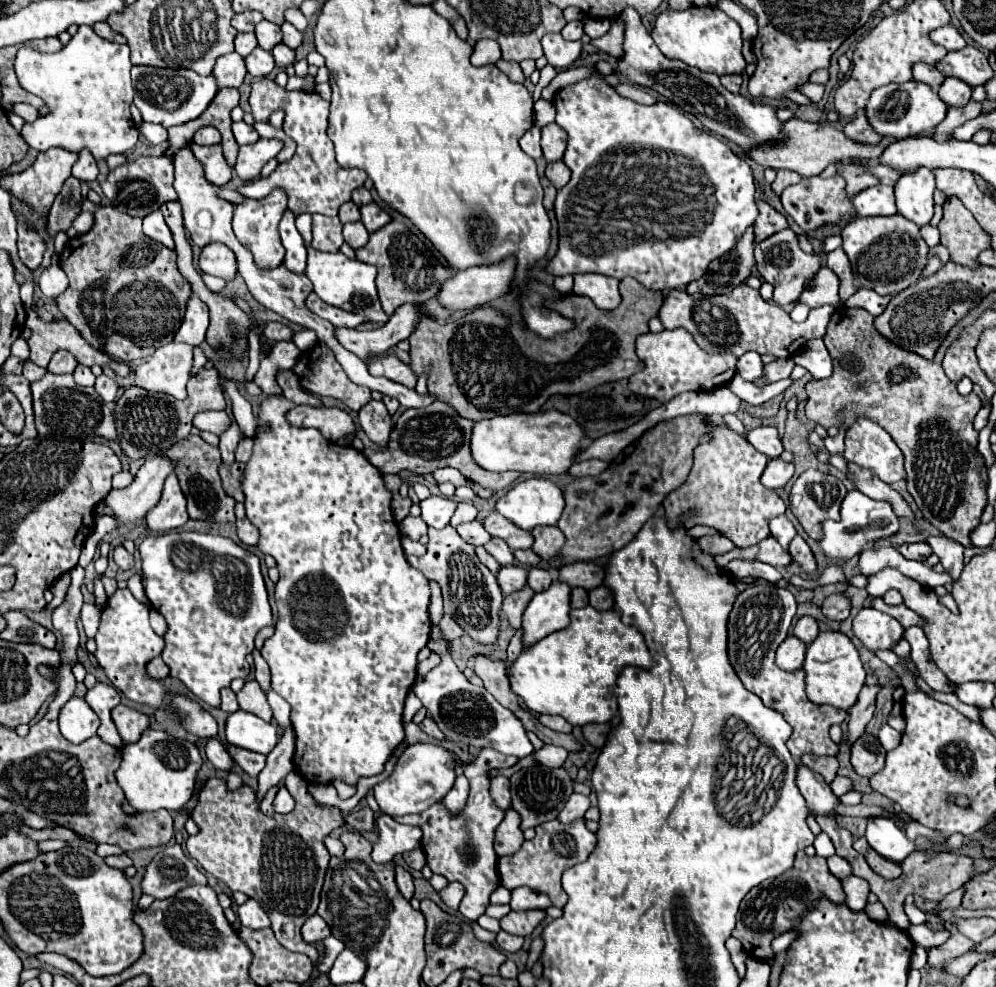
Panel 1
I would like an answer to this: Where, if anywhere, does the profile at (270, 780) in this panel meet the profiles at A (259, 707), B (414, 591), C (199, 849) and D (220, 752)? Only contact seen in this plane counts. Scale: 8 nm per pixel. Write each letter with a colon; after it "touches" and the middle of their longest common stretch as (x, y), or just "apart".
A: apart
B: touches (294, 747)
C: touches (255, 800)
D: apart

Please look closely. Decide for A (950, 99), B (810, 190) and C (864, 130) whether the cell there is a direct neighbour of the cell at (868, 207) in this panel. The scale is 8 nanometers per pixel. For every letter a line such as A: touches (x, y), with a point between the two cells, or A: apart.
A: apart
B: touches (852, 207)
C: apart

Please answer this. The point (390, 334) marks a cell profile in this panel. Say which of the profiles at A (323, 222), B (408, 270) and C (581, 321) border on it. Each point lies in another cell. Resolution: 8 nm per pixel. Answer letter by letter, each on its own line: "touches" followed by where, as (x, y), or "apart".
A: apart
B: touches (401, 305)
C: touches (416, 324)

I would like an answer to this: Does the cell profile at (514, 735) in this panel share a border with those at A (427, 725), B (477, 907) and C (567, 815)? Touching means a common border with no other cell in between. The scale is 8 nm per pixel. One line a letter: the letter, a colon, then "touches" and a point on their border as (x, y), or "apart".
A: touches (437, 725)
B: touches (500, 752)
C: apart

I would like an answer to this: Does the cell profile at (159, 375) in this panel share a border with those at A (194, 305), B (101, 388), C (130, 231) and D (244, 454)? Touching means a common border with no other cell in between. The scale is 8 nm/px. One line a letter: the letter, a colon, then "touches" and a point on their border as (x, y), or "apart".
A: touches (184, 343)
B: apart
C: touches (156, 349)
D: apart

